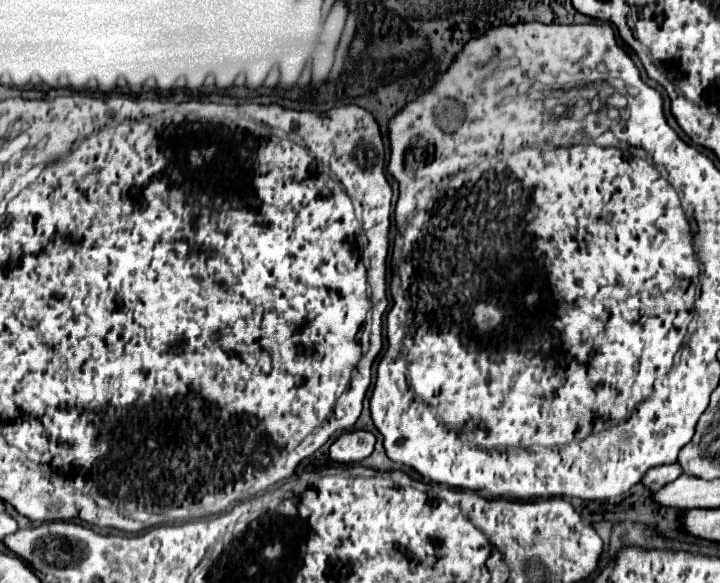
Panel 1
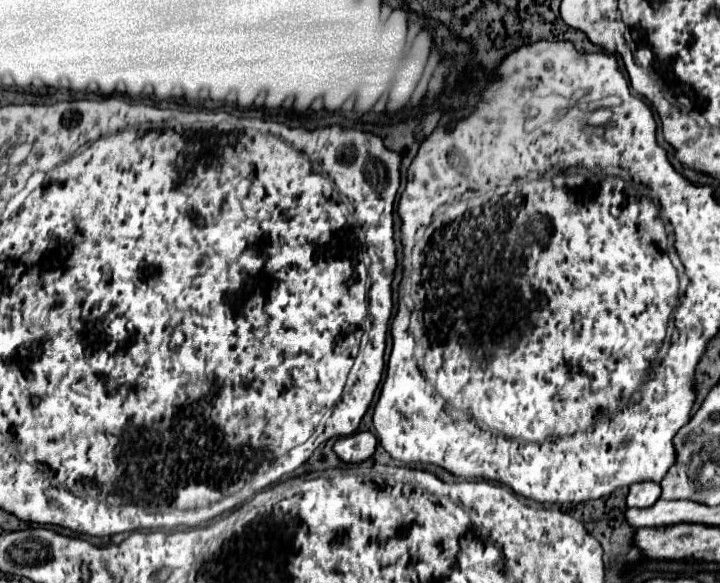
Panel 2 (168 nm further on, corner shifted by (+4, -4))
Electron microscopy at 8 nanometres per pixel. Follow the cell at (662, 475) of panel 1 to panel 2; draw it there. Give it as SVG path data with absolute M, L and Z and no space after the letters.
M644 481L638 485L632 485L626 497L626 505L628 507L638 507L638 509L646 509L648 505L654 505L660 497L662 489L658 483L652 481Z

